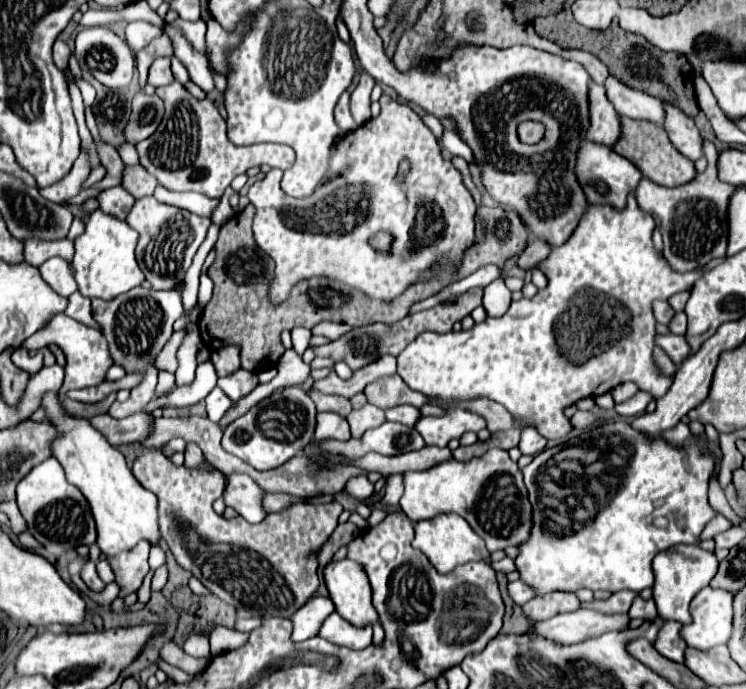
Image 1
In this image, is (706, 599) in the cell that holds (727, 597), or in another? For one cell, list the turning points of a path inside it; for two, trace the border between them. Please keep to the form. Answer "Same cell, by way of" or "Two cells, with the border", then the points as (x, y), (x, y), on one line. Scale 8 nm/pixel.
Same cell, by way of (717, 599)

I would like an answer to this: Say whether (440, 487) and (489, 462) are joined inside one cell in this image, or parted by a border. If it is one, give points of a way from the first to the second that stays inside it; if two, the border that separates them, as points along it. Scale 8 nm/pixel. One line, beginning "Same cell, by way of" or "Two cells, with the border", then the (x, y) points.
Same cell, by way of (468, 484)

